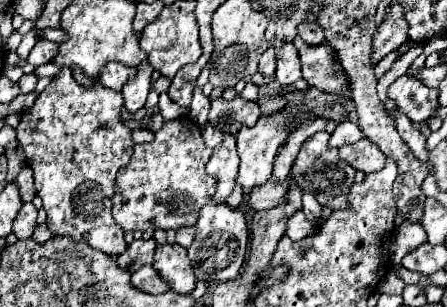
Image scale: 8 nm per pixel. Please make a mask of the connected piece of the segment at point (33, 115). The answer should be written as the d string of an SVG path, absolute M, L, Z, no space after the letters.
M64 67L58 73L58 77L40 93L36 103L22 113L20 125L16 127L18 141L26 153L26 163L34 169L36 189L48 213L48 221L46 221L48 229L54 235L66 235L84 241L94 249L112 257L122 255L128 247L122 229L114 223L110 211L116 173L130 163L132 147L134 147L130 139L130 129L122 123L122 115L120 115L122 103L124 99L120 91L110 91L100 83L96 83L96 87L92 89L84 89L74 81L70 69Z

